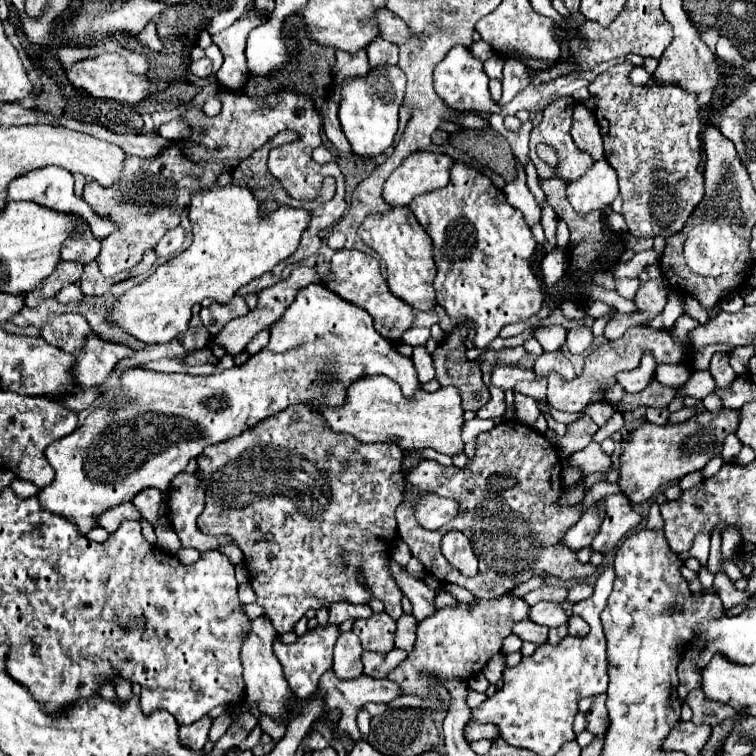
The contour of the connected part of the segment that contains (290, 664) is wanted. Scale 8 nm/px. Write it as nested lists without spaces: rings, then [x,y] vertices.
[[[327,624],[327,626],[317,626],[309,632],[305,632],[295,644],[281,644],[279,638],[275,640],[275,654],[277,658],[281,660],[281,666],[283,666],[283,672],[285,672],[285,678],[291,686],[291,692],[297,696],[297,698],[309,698],[313,696],[313,692],[317,690],[317,682],[319,678],[323,676],[323,672],[331,670],[331,664],[333,664],[333,646],[335,646],[335,640],[339,636],[339,626],[335,624]]]

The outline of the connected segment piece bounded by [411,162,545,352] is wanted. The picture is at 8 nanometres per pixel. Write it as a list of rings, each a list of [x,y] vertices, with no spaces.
[[[455,162],[451,168],[451,182],[441,190],[417,196],[411,202],[411,210],[433,240],[433,260],[437,266],[433,288],[437,304],[445,308],[449,318],[465,318],[475,326],[473,344],[477,350],[485,352],[503,326],[525,322],[539,314],[545,296],[541,290],[543,282],[533,264],[537,242],[527,228],[523,214],[507,204],[505,194],[485,174],[463,162]]]

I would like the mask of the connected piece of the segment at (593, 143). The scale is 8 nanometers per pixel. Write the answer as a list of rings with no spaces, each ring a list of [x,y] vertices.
[[[577,104],[573,112],[573,140],[595,160],[603,158],[603,140],[599,134],[599,124],[595,124],[595,114],[589,112],[583,104]]]

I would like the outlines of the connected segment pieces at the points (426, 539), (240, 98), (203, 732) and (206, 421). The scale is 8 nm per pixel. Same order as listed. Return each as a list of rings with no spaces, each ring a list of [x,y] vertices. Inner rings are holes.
[[[507,420],[477,436],[475,456],[463,470],[457,466],[441,466],[435,460],[423,460],[407,474],[409,498],[397,508],[399,536],[429,574],[441,582],[453,582],[467,588],[477,598],[485,600],[511,592],[517,584],[527,582],[533,576],[557,576],[563,580],[587,578],[595,572],[595,566],[579,564],[575,552],[561,546],[563,534],[581,516],[579,504],[575,508],[561,508],[557,504],[565,490],[561,484],[561,468],[557,448],[547,442],[545,436],[525,424]],[[425,492],[459,502],[459,512],[447,528],[461,530],[469,538],[479,560],[475,578],[459,574],[459,570],[441,554],[443,530],[425,530],[417,524],[415,500]]]
[[[229,88],[217,90],[219,100],[223,104],[221,112],[217,116],[207,116],[201,106],[193,106],[185,110],[179,118],[189,124],[191,136],[183,140],[173,140],[167,148],[163,148],[159,154],[151,158],[141,156],[127,156],[123,162],[123,180],[119,184],[113,184],[111,188],[103,188],[101,184],[87,182],[83,188],[83,200],[99,214],[101,218],[113,222],[117,226],[115,232],[101,238],[101,252],[97,256],[97,264],[103,276],[115,276],[123,270],[131,270],[135,264],[141,262],[143,254],[147,250],[153,250],[155,244],[173,228],[179,226],[181,210],[189,204],[191,194],[195,194],[199,188],[207,188],[213,184],[213,180],[225,170],[235,168],[241,160],[245,160],[253,150],[261,148],[271,136],[275,136],[281,130],[293,130],[299,134],[299,138],[287,146],[279,146],[271,150],[269,154],[269,170],[271,174],[281,180],[281,184],[287,188],[291,198],[297,200],[311,200],[319,194],[323,178],[333,176],[337,180],[337,196],[333,196],[327,204],[313,210],[313,218],[309,228],[305,230],[301,244],[295,254],[291,254],[287,260],[277,264],[271,274],[265,274],[261,278],[255,278],[251,284],[243,286],[239,294],[249,292],[261,292],[269,284],[275,284],[281,280],[281,272],[287,264],[301,262],[309,258],[311,254],[317,254],[323,240],[319,238],[319,232],[335,224],[347,210],[345,204],[345,180],[337,164],[317,164],[311,158],[311,152],[321,146],[321,116],[315,110],[315,104],[309,96],[301,96],[293,90],[281,90],[269,96],[249,98]]]
[[[203,716],[199,722],[195,724],[183,724],[179,728],[179,738],[185,746],[193,748],[193,750],[199,750],[205,746],[205,742],[209,740],[209,728],[211,728],[211,716]]]
[[[309,284],[297,292],[293,304],[271,326],[269,344],[241,366],[211,376],[163,374],[141,368],[125,370],[121,374],[121,392],[131,400],[123,406],[115,406],[113,402],[99,406],[85,418],[83,426],[71,432],[71,436],[47,446],[45,456],[55,470],[55,480],[47,488],[41,488],[37,498],[45,510],[69,518],[79,526],[79,532],[87,534],[97,524],[99,512],[133,500],[143,488],[153,486],[165,490],[173,476],[183,472],[189,460],[197,458],[207,446],[235,438],[291,404],[325,402],[329,406],[339,406],[343,404],[345,390],[351,382],[373,374],[395,380],[405,396],[411,396],[419,388],[411,358],[401,356],[395,346],[373,328],[373,318],[363,308],[339,298],[339,294],[327,290],[323,284]]]

